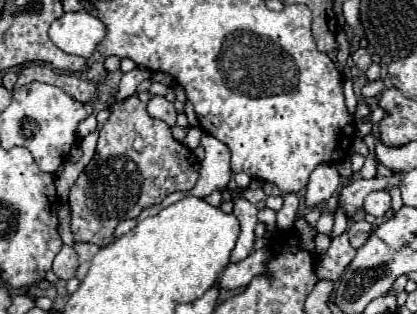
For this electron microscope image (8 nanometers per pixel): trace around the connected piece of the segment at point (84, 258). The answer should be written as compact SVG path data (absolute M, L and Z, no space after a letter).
M75 244L75 250L77 250L77 254L79 254L77 278L83 280L85 274L87 274L87 270L89 270L89 266L91 266L93 256L99 252L99 246L95 246L95 244Z

